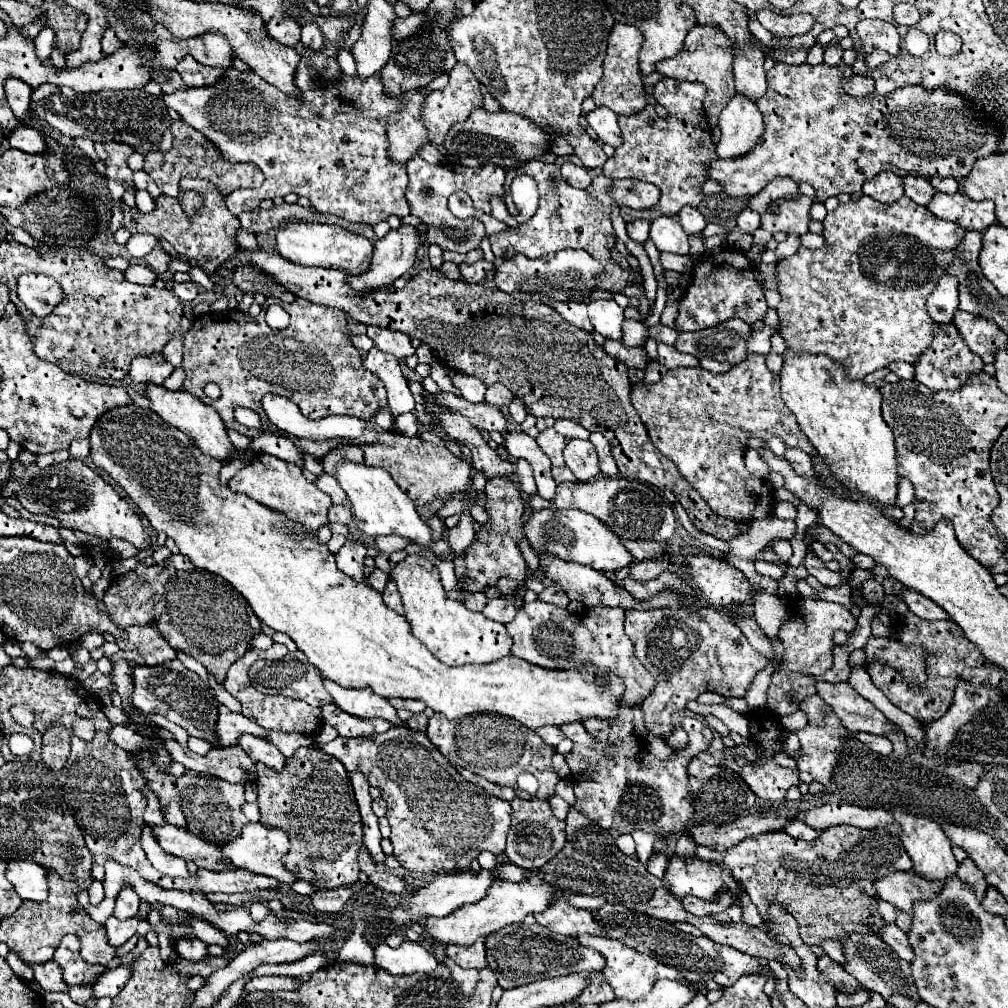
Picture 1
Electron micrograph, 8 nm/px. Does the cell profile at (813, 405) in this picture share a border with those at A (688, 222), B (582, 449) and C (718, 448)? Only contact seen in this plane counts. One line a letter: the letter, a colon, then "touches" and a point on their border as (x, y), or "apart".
A: apart
B: apart
C: touches (794, 415)

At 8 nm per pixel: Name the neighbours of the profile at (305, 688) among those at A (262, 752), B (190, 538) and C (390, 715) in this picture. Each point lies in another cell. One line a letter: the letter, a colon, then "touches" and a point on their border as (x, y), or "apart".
A: apart
B: touches (311, 662)
C: touches (326, 690)

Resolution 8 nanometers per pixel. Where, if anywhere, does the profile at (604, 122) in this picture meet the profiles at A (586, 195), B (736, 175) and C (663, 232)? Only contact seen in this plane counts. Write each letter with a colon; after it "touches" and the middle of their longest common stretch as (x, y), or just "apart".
A: apart
B: apart
C: apart

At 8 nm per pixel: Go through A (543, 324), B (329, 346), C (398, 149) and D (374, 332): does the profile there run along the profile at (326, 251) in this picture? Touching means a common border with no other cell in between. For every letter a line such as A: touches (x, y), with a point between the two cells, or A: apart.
A: touches (311, 266)
B: apart
C: apart
D: apart

